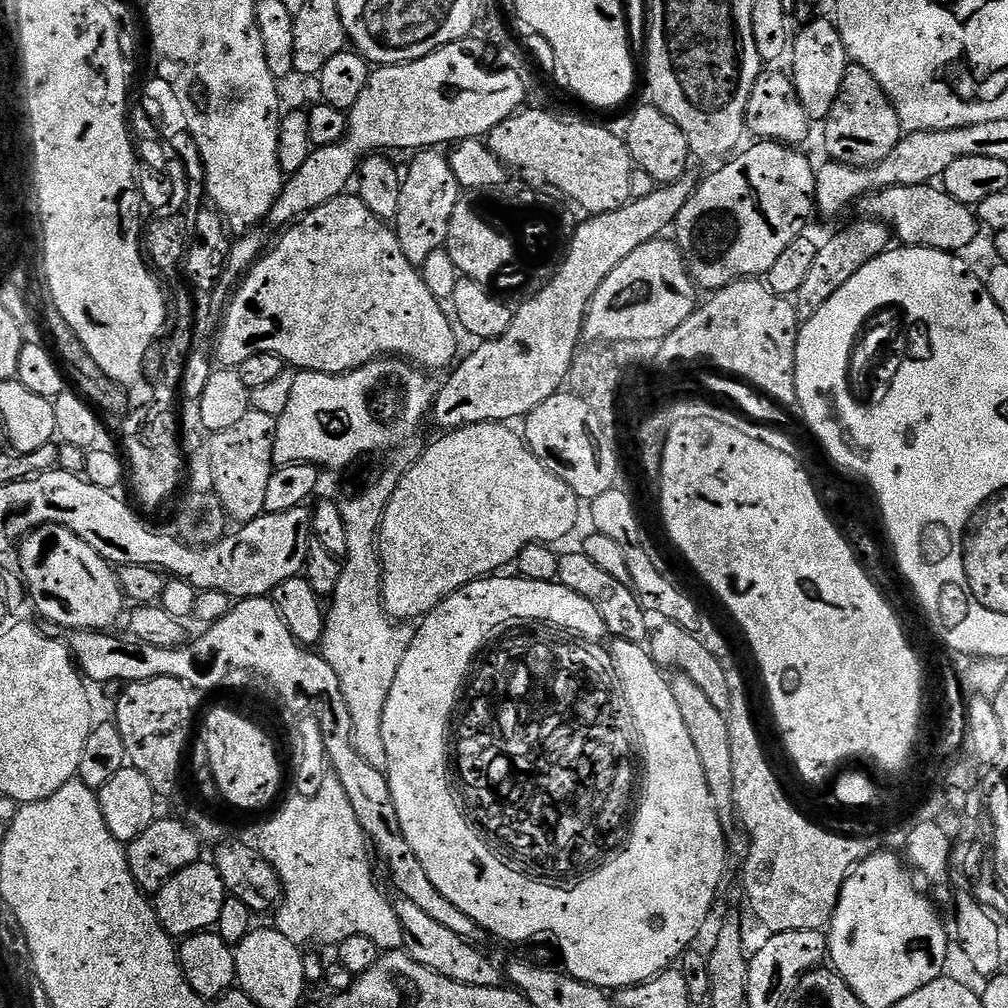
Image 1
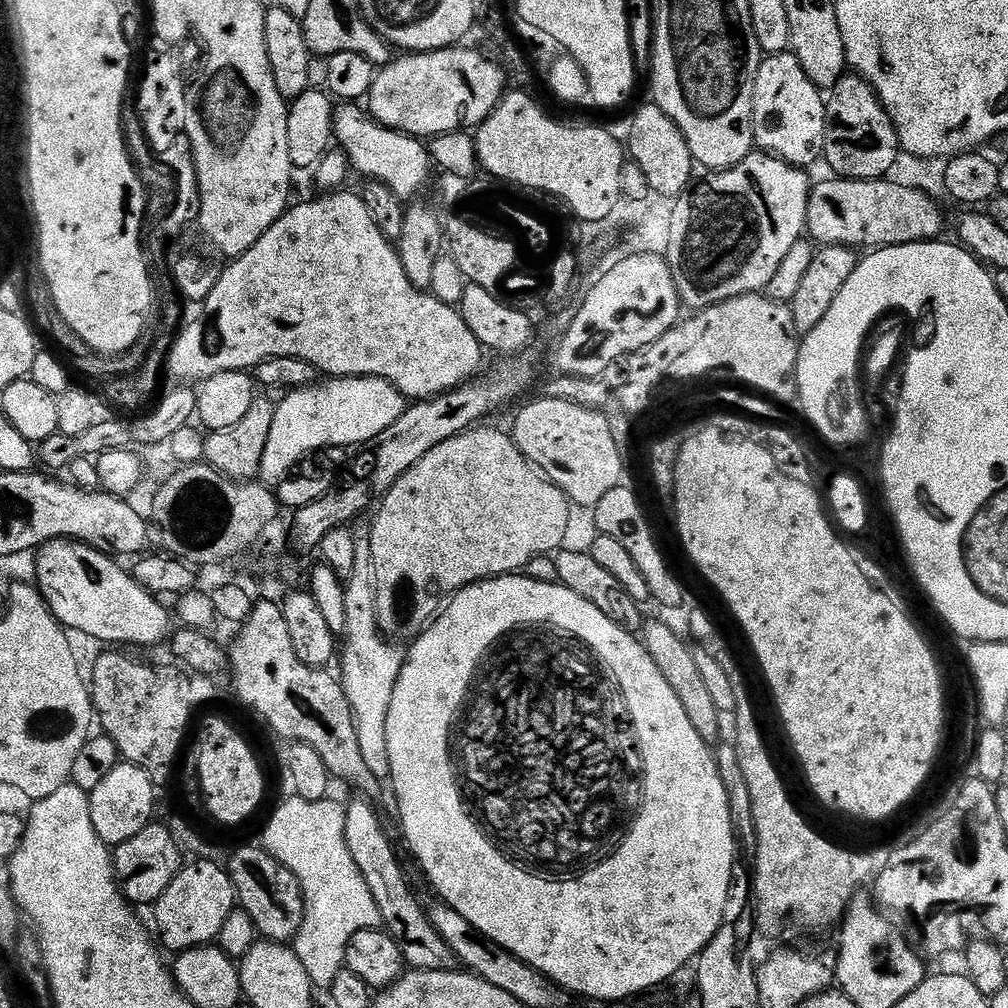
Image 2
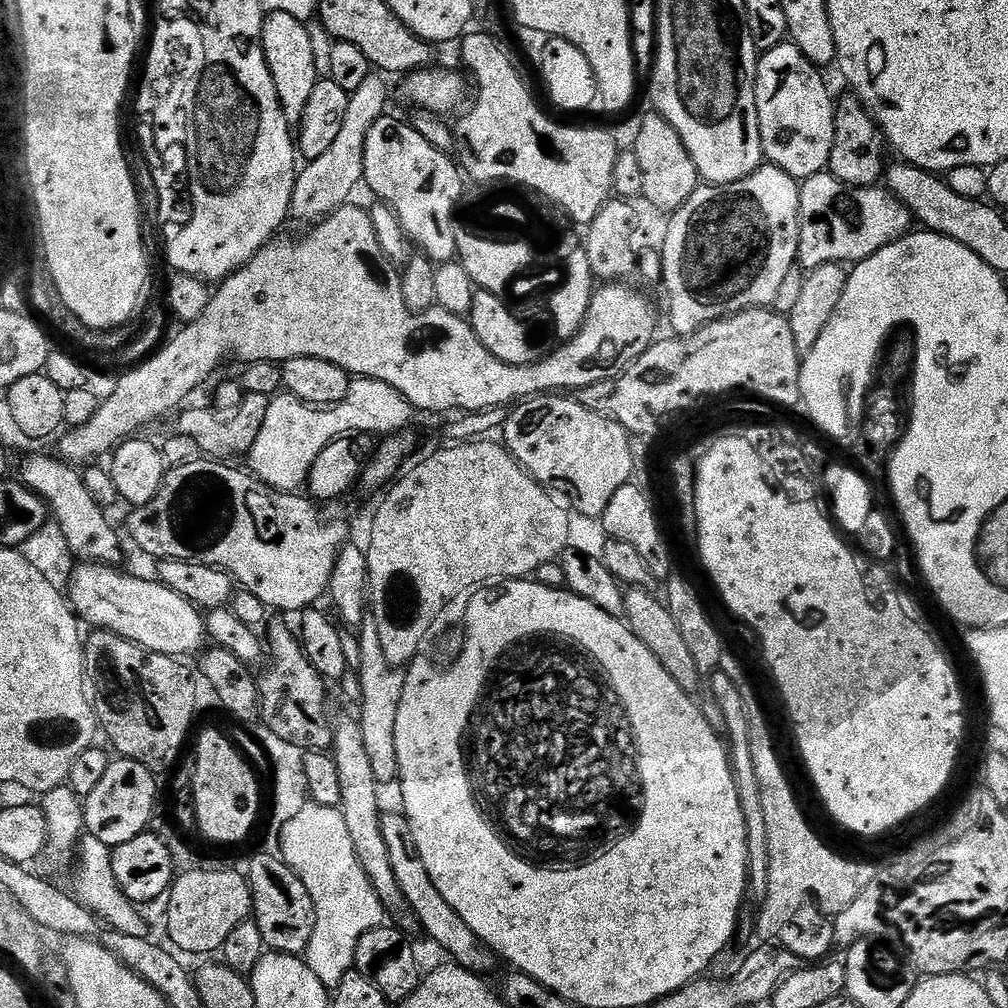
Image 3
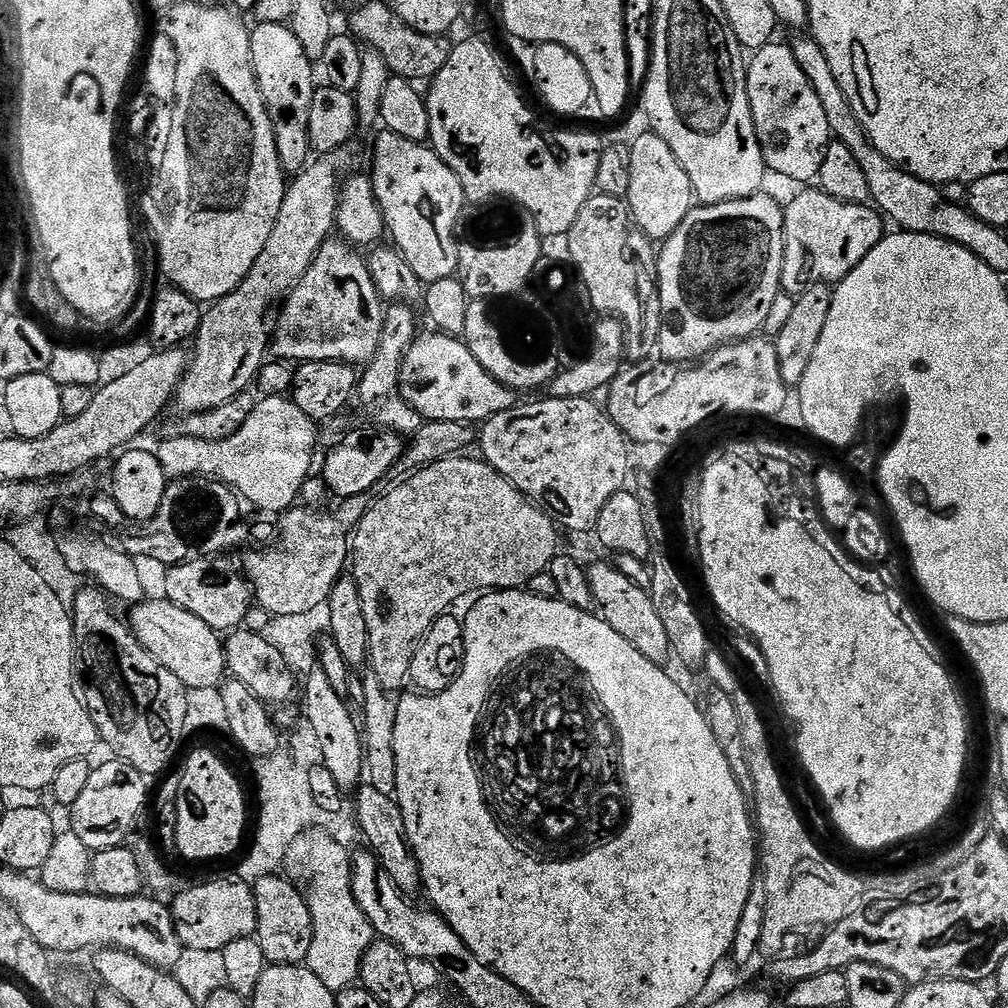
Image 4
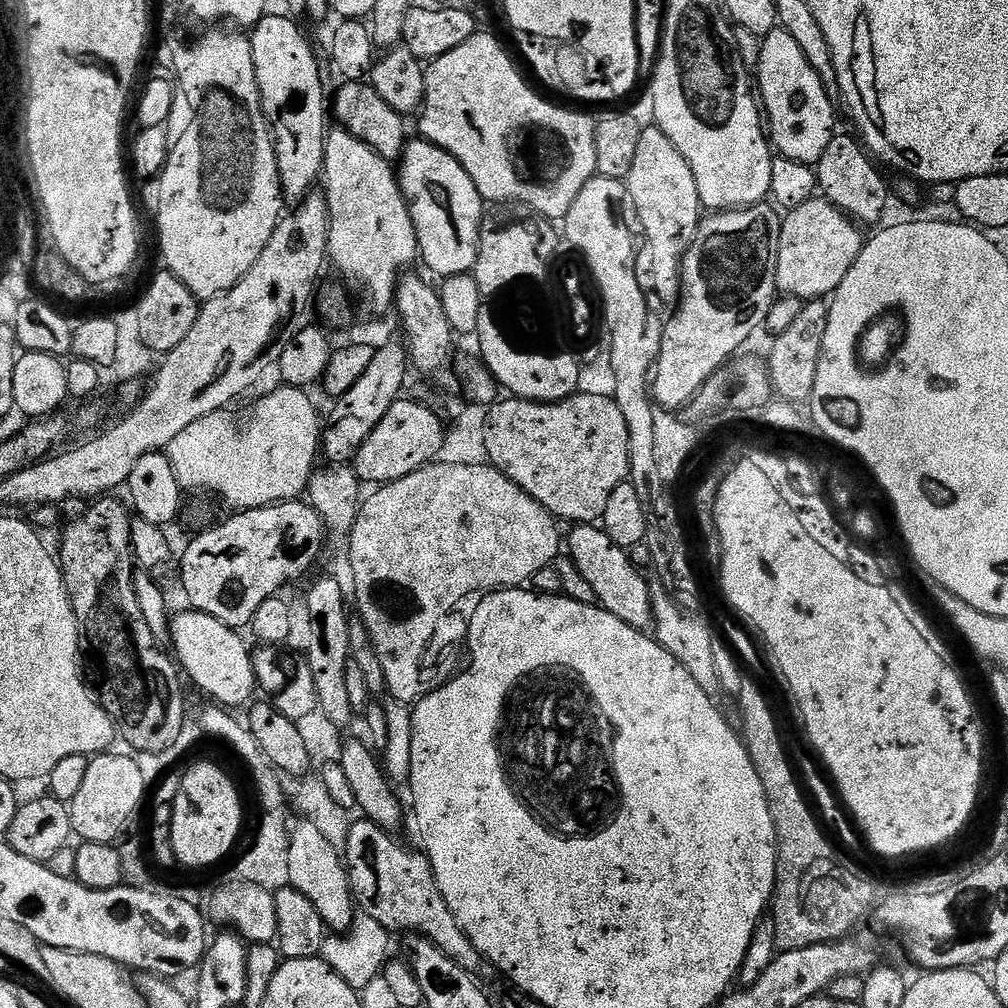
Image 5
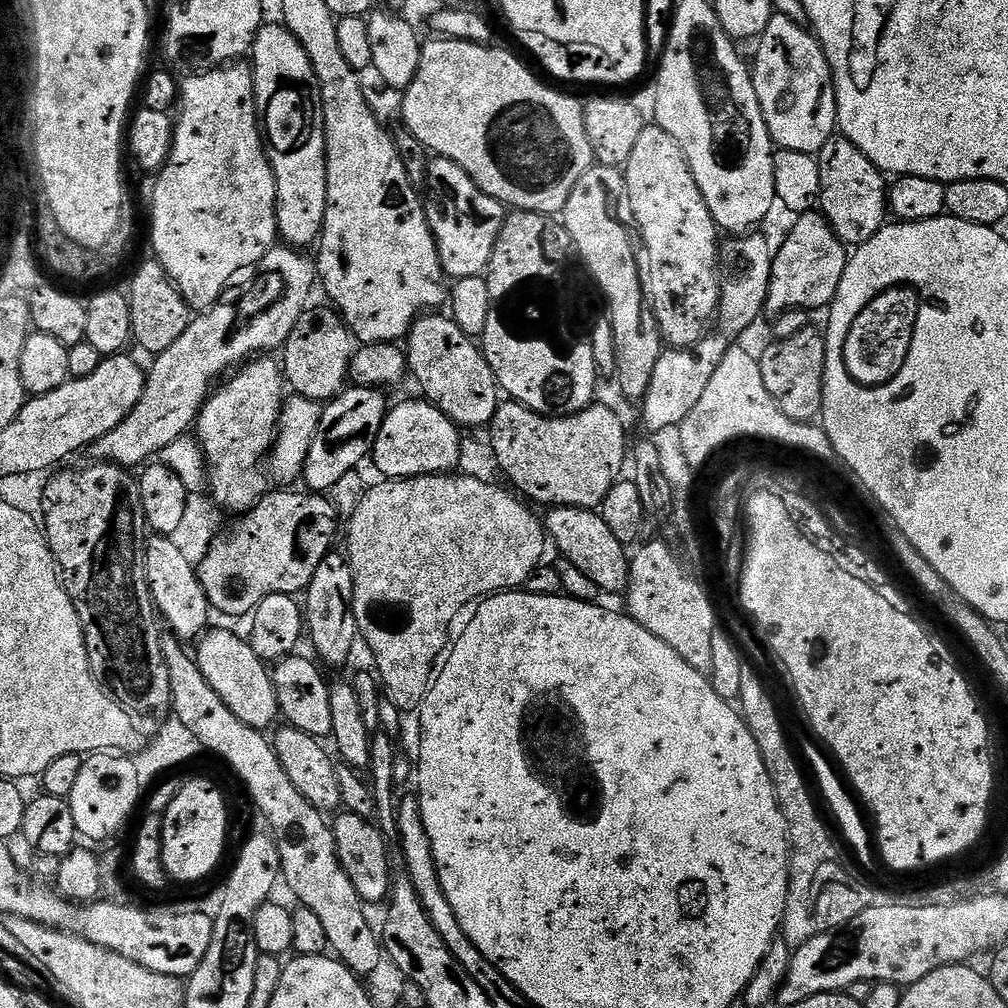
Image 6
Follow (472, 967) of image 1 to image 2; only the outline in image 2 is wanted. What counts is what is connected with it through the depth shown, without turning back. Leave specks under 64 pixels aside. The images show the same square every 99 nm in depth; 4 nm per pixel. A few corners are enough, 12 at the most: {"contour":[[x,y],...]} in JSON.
{"contour":[[368,798],[347,801],[346,844],[409,969],[458,961],[408,885]]}

